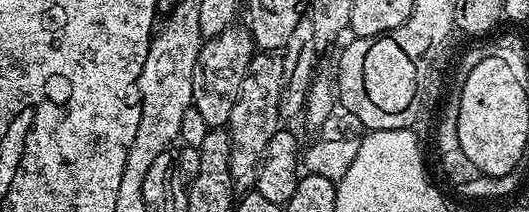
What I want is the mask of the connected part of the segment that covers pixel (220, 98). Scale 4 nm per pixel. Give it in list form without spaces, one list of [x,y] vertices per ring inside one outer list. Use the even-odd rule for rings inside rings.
[[[231,26],[205,41],[192,70],[192,107],[200,110],[204,122],[211,128],[226,128],[230,123],[232,106],[236,106],[236,94],[240,94],[240,82],[244,82],[244,70],[248,70],[250,57],[256,47],[246,26]]]

